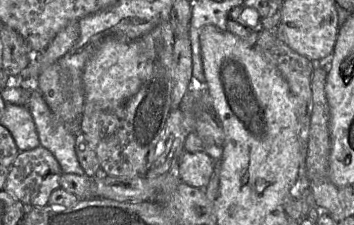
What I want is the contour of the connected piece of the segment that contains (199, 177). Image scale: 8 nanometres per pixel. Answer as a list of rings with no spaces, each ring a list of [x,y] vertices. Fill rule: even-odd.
[[[204,151],[184,152],[178,163],[181,181],[197,188],[207,186],[214,170],[214,160]]]

